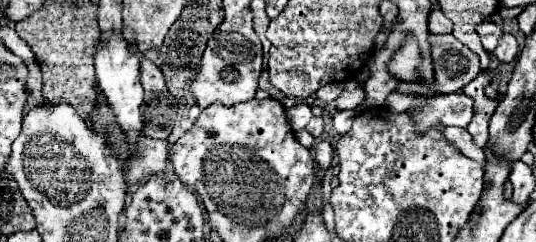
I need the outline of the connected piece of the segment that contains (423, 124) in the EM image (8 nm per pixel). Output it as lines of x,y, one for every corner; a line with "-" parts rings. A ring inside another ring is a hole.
464,93
434,95
430,97
428,105
412,111
412,117
416,119
416,125
420,125
420,131
430,129
438,123
452,127
468,127
474,117
474,101

